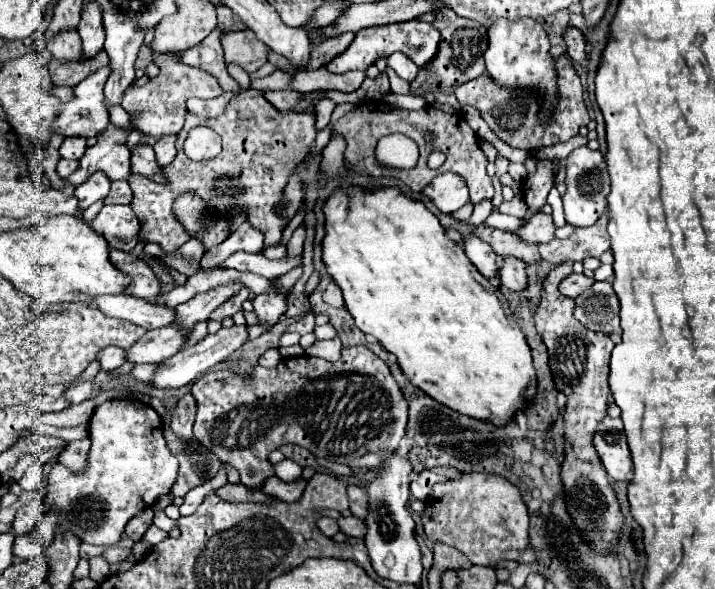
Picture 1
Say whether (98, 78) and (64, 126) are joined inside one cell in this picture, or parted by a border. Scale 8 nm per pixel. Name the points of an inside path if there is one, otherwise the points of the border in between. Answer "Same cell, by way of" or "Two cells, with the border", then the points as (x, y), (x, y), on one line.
Same cell, by way of (91, 85), (79, 103), (68, 115)

